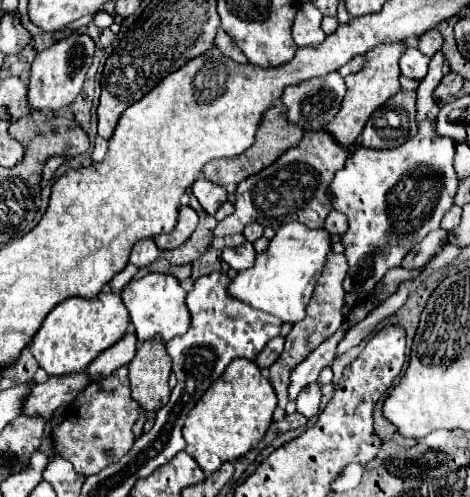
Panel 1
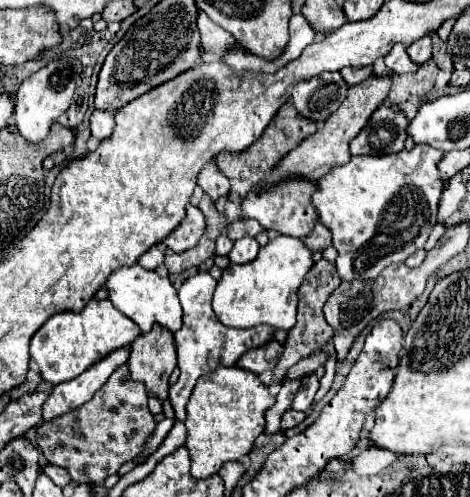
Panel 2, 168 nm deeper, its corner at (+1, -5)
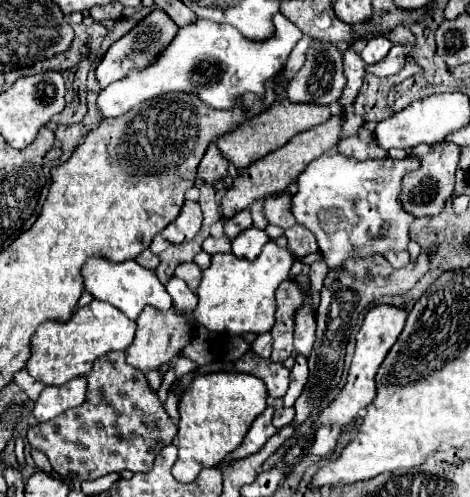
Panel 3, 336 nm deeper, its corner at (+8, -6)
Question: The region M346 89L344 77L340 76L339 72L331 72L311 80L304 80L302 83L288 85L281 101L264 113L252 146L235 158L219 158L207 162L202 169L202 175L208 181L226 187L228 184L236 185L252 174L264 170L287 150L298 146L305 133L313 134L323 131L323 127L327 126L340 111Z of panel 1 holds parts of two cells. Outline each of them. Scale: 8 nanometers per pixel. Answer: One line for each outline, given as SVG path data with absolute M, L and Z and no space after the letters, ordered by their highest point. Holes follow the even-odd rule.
M331 72L311 80L304 80L302 83L288 85L280 102L286 106L288 119L292 123L298 123L304 127L305 133L313 134L323 131L323 127L338 114L346 89L344 77L340 76L339 72Z
M277 102L277 104L270 107L264 113L255 137L255 142L252 143L252 146L248 147L248 150L245 150L240 156L235 156L235 158L219 158L207 162L202 169L202 175L208 181L220 186L226 187L228 184L236 185L240 181L252 176L252 174L256 174L260 170L264 170L264 168L270 166L270 164L273 164L275 160L278 160L290 148L298 146L304 136L304 127L298 123L292 123L288 119L286 106L281 102Z

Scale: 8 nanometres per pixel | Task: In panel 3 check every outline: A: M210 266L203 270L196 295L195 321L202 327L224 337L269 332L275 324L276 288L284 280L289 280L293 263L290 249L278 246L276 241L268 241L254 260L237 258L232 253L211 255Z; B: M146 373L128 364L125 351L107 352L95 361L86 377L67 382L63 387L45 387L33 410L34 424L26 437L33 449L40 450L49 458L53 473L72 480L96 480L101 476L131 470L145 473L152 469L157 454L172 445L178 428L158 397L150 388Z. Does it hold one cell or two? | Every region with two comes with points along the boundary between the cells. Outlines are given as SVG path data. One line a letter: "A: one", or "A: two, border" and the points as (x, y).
A: one
B: two, border (86, 377), (85, 397), (80, 405), (67, 409), (46, 421), (34, 422)

